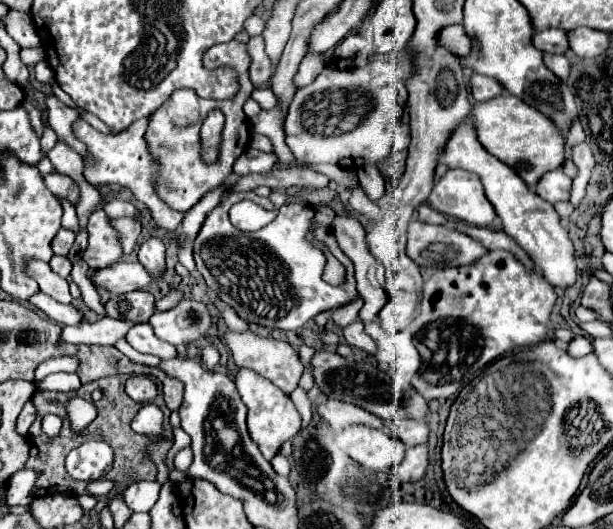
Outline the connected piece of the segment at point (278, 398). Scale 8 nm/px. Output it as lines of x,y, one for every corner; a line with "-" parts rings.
240,369
238,375
236,375
236,387
238,387
238,393
240,393
244,405
248,407
250,437
260,447
264,459
270,461
278,453
280,445
290,441
300,431
302,419
300,419
296,407
294,407
294,403
290,401
290,397
286,393
282,393
274,383
270,383
268,379
258,375
256,371

